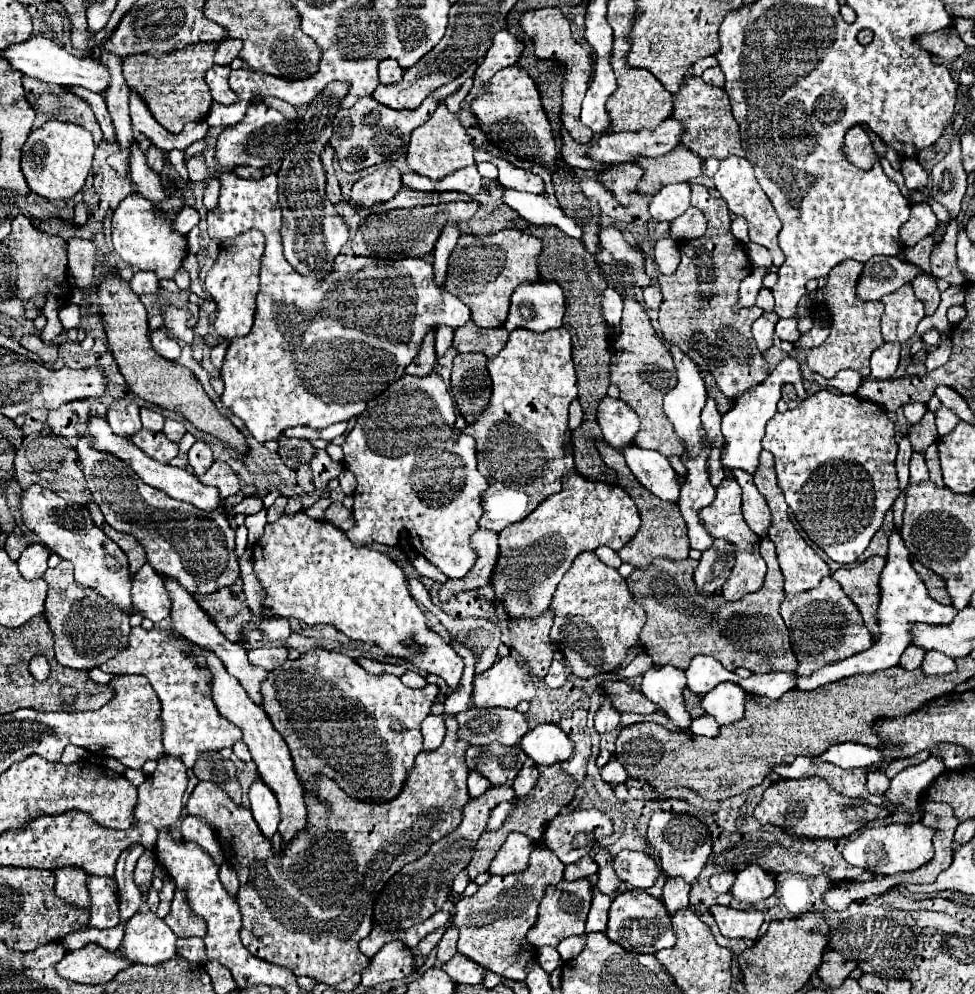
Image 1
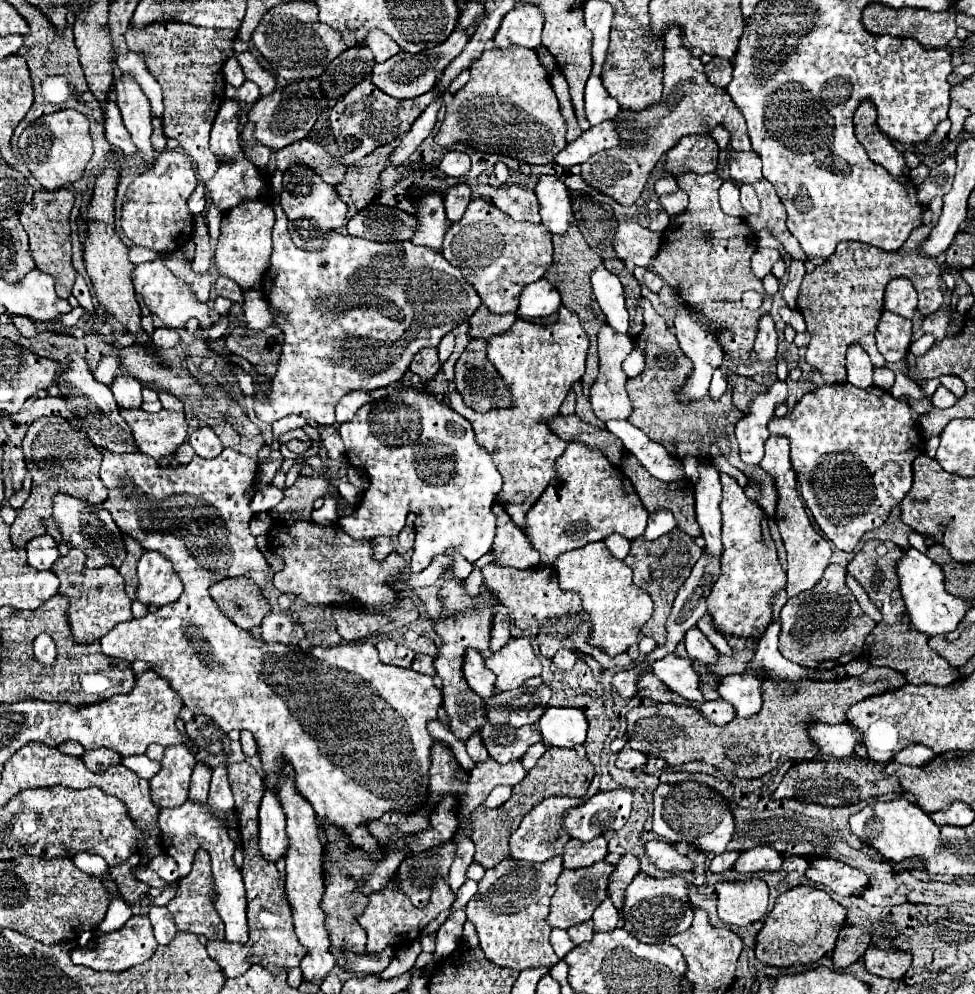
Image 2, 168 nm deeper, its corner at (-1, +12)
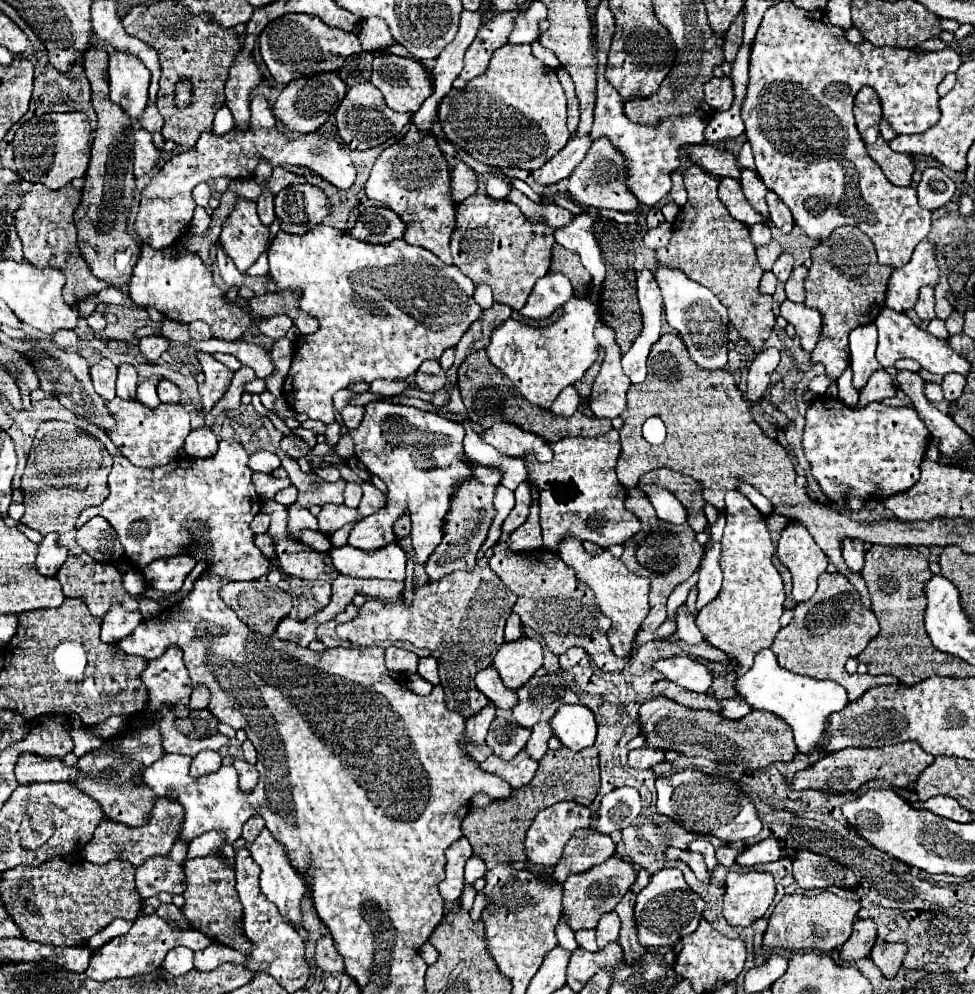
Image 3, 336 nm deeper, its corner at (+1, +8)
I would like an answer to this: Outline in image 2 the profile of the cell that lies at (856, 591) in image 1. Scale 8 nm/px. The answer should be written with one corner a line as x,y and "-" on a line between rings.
869,540
847,566
847,572
855,576
855,580
865,588
869,598
883,614
883,620
873,628
873,632
865,640
865,656
871,666
887,666
901,672
909,684
951,684
959,678
959,668
951,666
945,658
933,652
927,644
929,636
915,632
911,628
911,620
907,620
907,608
899,592
899,576
895,574
895,560
899,560
899,556
903,554
903,548
893,542

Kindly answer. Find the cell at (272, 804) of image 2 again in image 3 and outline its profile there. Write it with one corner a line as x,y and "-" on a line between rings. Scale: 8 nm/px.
263,828
257,836
257,840
249,846
249,852
253,856
253,860
261,866
261,878
259,878
259,884
261,884
261,892
279,908
281,916
293,924
295,928
301,926
301,910
299,910
299,900
301,896
305,894
305,886
303,886
303,880
301,880
301,872
291,864
285,848
281,842
277,842
273,838
273,834

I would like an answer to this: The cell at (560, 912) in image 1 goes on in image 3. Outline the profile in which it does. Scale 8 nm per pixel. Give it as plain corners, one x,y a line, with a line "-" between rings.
611,856
609,860
605,860
603,864
581,872
581,874
571,874
565,884
563,884
563,912
561,918
567,920
569,928
581,930
581,928
595,928
597,920
601,914
611,912
619,900
623,898
623,894
629,890
629,886
635,880
635,870
629,862

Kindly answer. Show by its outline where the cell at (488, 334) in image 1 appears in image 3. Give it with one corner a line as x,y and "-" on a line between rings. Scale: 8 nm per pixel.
493,304
491,308
483,310
481,314
481,326
483,326
483,338
489,338
493,328
501,326
509,316
511,316
511,308
505,304

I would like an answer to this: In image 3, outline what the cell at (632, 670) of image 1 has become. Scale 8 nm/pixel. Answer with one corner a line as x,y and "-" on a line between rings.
501,542
493,550
489,568
511,592
517,594
513,612
519,614
527,628
535,630
547,650
553,654
563,654
571,646
579,646
603,672
617,672
627,666
627,658
617,658
607,642
611,620
601,616
593,600
593,592
577,584
573,570
555,552
545,552
543,548
533,552
509,552
507,544

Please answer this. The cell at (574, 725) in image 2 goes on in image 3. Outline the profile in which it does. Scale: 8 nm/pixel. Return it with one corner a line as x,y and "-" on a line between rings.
565,704
557,710
557,714
549,720
553,734
561,740
561,744
573,752
581,748
593,746
597,724
593,712
581,704

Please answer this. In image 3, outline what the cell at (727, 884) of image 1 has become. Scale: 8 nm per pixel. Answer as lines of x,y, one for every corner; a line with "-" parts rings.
723,844
723,846
717,848
717,862
719,862
721,866
733,866
737,856
739,856
739,850
737,850
735,846

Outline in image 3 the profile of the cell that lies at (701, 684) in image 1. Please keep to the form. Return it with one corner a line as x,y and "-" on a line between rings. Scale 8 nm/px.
681,606
677,612
677,638
685,644
699,644
705,640
701,630
695,626
695,616
689,614
687,606

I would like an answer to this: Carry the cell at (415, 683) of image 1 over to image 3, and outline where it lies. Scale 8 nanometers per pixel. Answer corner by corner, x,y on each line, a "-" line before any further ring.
421,658
419,660
419,668
417,668
417,672
427,680
427,682
431,682
433,686
437,686
439,684
439,676
437,676
437,660
435,658

